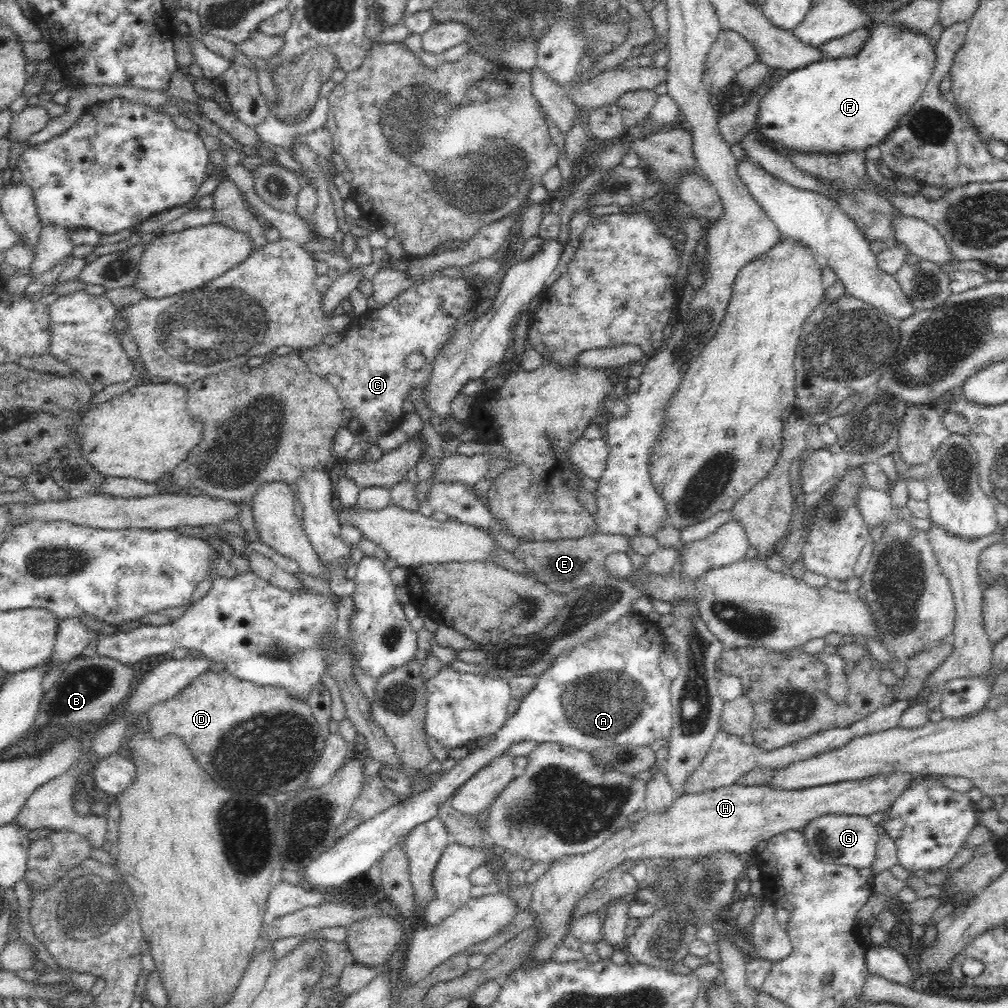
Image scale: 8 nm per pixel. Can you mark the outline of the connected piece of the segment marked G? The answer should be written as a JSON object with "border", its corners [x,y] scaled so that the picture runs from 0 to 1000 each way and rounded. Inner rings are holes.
{"border":[[[815,808],[794,821],[804,846],[823,859],[862,861],[869,848],[871,827],[861,811],[851,808]]]}

